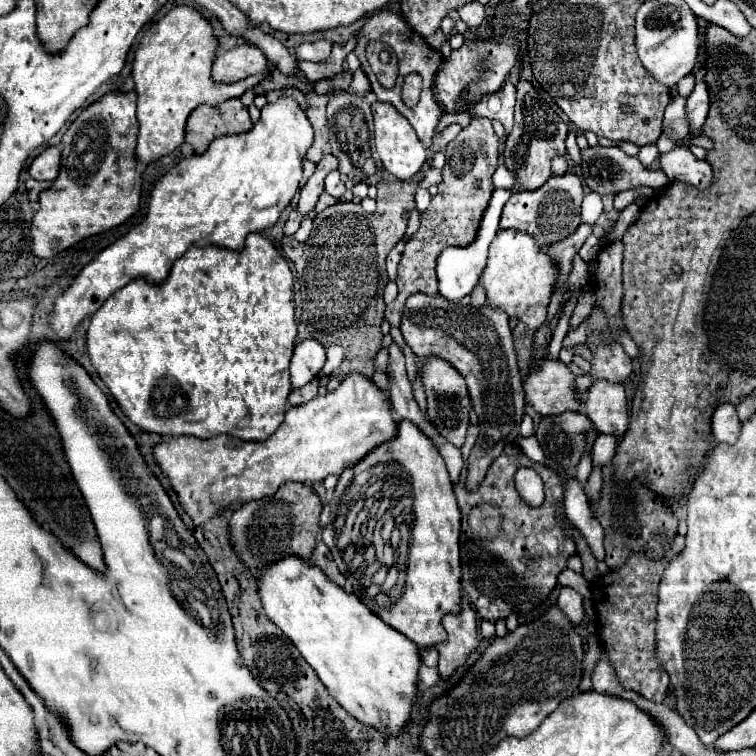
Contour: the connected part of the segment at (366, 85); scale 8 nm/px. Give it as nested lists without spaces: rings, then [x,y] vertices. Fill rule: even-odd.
[[[356,70],[354,72],[354,76],[352,76],[352,84],[350,84],[350,92],[352,94],[360,94],[360,96],[364,96],[366,92],[370,92],[370,82],[368,82],[368,78],[366,78],[366,74],[362,72],[362,70]]]

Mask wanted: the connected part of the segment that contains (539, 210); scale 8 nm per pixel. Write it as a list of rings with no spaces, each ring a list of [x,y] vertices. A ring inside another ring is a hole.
[[[564,174],[564,176],[552,176],[542,188],[534,192],[516,190],[510,200],[506,202],[502,210],[500,228],[512,228],[526,232],[536,240],[540,246],[550,246],[554,242],[560,242],[576,232],[580,226],[580,204],[584,198],[584,188],[578,176]]]

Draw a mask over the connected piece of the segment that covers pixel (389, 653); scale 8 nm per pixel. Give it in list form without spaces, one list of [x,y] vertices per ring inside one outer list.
[[[286,556],[262,568],[256,586],[266,616],[294,642],[332,698],[362,724],[398,734],[412,712],[420,664],[418,646],[384,624],[356,594],[346,592],[300,556]]]

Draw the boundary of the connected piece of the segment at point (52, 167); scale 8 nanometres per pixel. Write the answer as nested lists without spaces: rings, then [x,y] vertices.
[[[50,146],[40,156],[34,158],[28,172],[34,180],[50,180],[52,182],[58,176],[58,170],[60,170],[60,150],[56,146]]]

